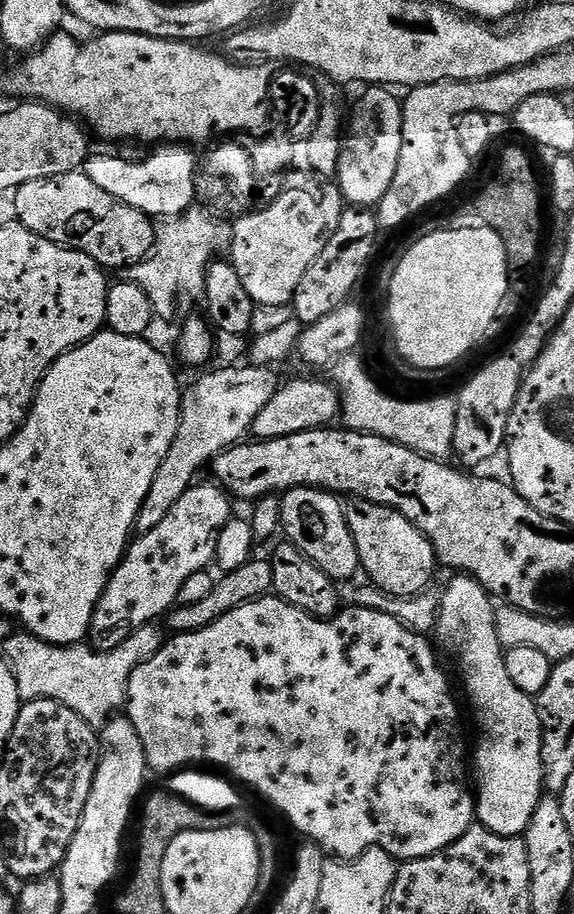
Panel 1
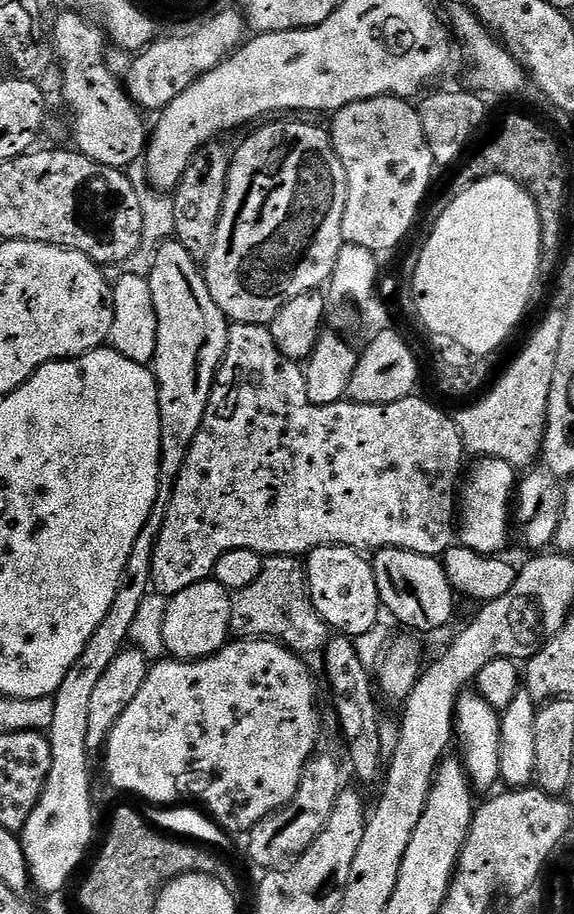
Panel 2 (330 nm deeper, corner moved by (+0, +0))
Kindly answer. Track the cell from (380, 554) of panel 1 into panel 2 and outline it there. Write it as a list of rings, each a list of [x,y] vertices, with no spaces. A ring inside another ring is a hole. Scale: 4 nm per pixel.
[[[382,548],[373,556],[376,557],[371,557],[370,563],[374,570],[374,582],[378,582],[380,603],[386,609],[387,615],[389,612],[398,623],[405,624],[408,627],[405,629],[416,634],[436,632],[439,628],[444,628],[451,622],[457,597],[454,595],[452,584],[448,581],[443,563],[437,557],[414,554],[410,550],[402,550],[401,548]]]

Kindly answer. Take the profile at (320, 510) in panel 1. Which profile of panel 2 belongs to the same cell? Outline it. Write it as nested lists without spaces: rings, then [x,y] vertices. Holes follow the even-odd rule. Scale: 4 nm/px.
[[[331,544],[315,548],[306,557],[308,574],[308,593],[314,602],[314,610],[327,622],[333,633],[355,638],[366,634],[366,630],[377,627],[381,623],[382,605],[378,594],[378,582],[374,582],[374,570],[367,559],[363,560],[361,553],[355,548],[343,548],[341,544]]]

